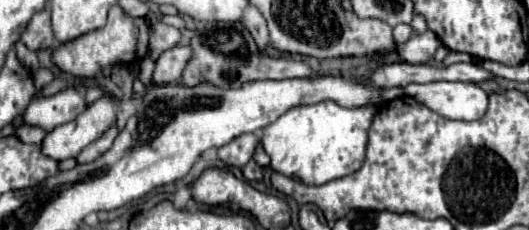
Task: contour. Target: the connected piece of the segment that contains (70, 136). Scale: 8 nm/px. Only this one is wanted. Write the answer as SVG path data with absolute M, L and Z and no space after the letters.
M100 97L96 103L88 105L80 117L70 123L56 127L46 133L42 141L42 153L60 161L76 157L88 143L96 141L112 123L116 123L114 103L106 97Z

